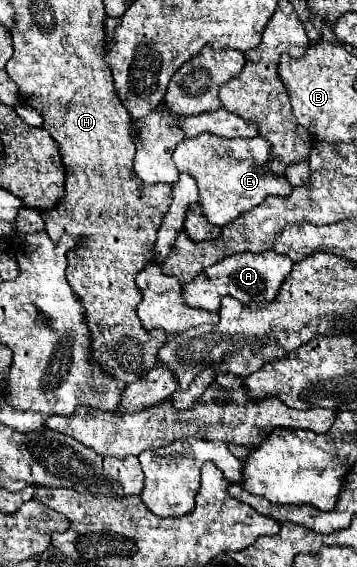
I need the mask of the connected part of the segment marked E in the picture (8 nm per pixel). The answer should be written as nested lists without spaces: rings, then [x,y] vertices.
[[[202,133],[192,139],[184,139],[174,149],[174,163],[178,171],[190,173],[200,189],[200,207],[204,209],[206,219],[224,227],[232,223],[240,213],[260,205],[268,195],[288,197],[292,185],[284,173],[276,175],[264,163],[270,159],[270,143],[262,137],[252,139],[224,139],[210,133]]]

